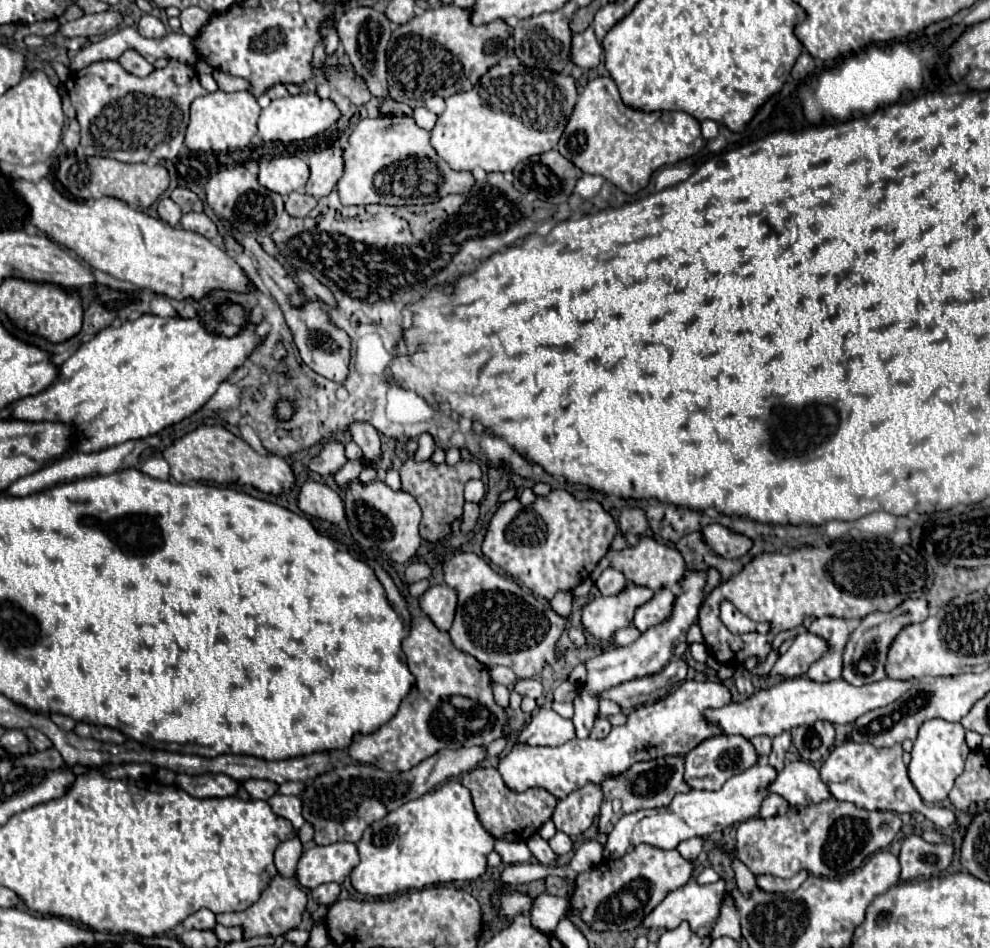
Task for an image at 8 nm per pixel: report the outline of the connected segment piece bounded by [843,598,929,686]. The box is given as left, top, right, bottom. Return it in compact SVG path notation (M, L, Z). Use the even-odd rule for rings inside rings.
M927 598L905 600L895 610L873 612L869 616L865 616L861 620L861 624L849 636L849 642L845 646L845 652L843 652L843 680L849 682L849 684L853 684L853 686L865 686L865 684L873 684L873 682L879 682L879 680L887 678L883 666L885 666L885 656L887 656L887 650L889 650L893 638L907 624L923 622L927 616L929 616L929 602L927 602ZM863 662L871 664L871 672L869 674L863 672L863 666L861 666Z

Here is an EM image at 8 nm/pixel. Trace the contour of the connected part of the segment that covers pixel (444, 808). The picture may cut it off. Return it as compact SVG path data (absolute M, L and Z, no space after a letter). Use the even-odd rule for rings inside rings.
M449 780L437 790L411 800L397 810L389 812L383 820L373 822L369 830L359 840L359 858L361 862L351 870L351 884L357 892L367 896L389 896L405 890L421 890L431 884L463 882L479 878L487 868L487 854L493 850L495 838L481 826L469 790L457 782Z

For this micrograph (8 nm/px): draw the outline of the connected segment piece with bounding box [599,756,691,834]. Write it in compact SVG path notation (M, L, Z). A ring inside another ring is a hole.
M663 756L647 762L633 764L627 772L603 780L603 806L599 816L599 832L609 834L613 830L615 822L629 812L641 810L641 808L661 808L667 806L677 792L689 792L691 786L683 778L685 774L685 756Z

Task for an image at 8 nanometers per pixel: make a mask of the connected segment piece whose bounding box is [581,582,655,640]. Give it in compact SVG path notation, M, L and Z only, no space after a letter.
M627 582L627 586L615 596L593 598L585 608L581 622L599 640L609 640L617 630L631 626L637 606L653 598L651 588L643 588Z

